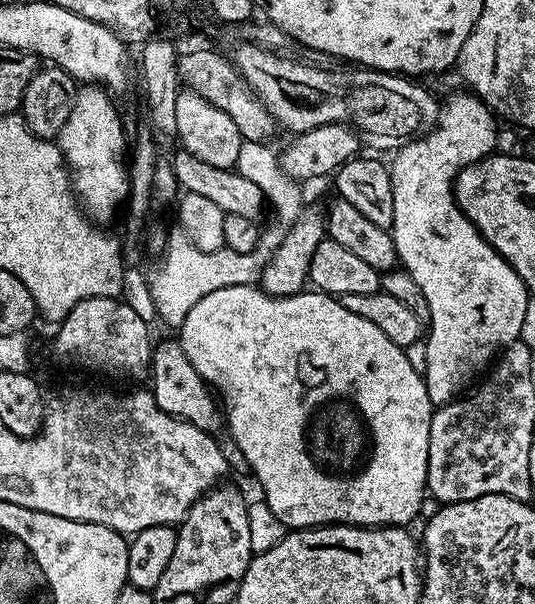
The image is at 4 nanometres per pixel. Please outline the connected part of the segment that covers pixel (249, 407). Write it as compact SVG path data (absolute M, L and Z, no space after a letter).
M258 285L217 288L217 292L209 292L205 300L200 300L193 304L193 308L189 308L189 316L185 316L183 325L178 327L177 341L185 356L189 356L189 364L193 364L193 368L197 368L208 386L221 395L221 402L225 407L226 429L231 429L231 438L235 441L236 448L251 465L251 470L263 489L262 501L266 502L273 516L277 516L277 520L283 522L285 527L296 530L305 530L312 526L406 527L411 524L407 522L419 518L419 509L425 501L427 488L429 428L433 403L424 375L413 370L408 351L393 344L393 340L389 340L389 336L385 336L385 332L381 332L377 324L369 324L369 320L357 316L357 312L349 312L349 308L345 308L338 297L322 292L307 293L275 298L266 294Z

